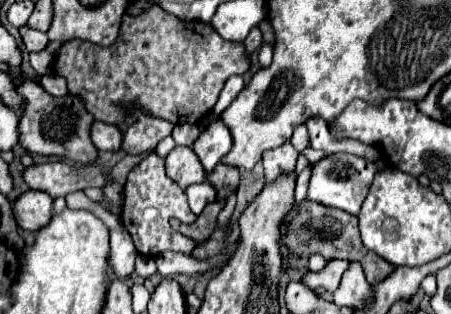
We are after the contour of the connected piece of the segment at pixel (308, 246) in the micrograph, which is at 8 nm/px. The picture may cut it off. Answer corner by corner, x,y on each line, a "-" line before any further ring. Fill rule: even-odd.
304,198
300,204
296,204
296,210
298,210
298,214
286,226
286,236
284,236
284,244
288,244
290,256
310,258
312,254
322,254
326,260
360,262
364,268
368,284
378,284
380,280
384,280
394,270
394,266
390,262
386,262
378,254
364,248
364,244
360,240
356,216
352,216
344,210
338,210
338,208
314,204
314,200
308,200
308,198

